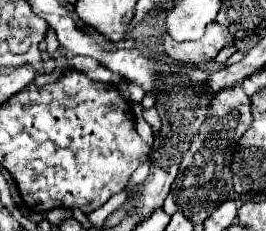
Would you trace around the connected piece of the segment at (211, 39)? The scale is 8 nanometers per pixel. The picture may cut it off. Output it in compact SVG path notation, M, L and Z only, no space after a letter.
M216 21L206 27L204 37L198 41L178 43L168 33L158 35L158 45L164 49L164 53L168 57L172 57L174 61L186 61L186 63L194 63L194 65L214 59L222 47L232 45L232 43L234 43L234 39L232 39L230 31Z

